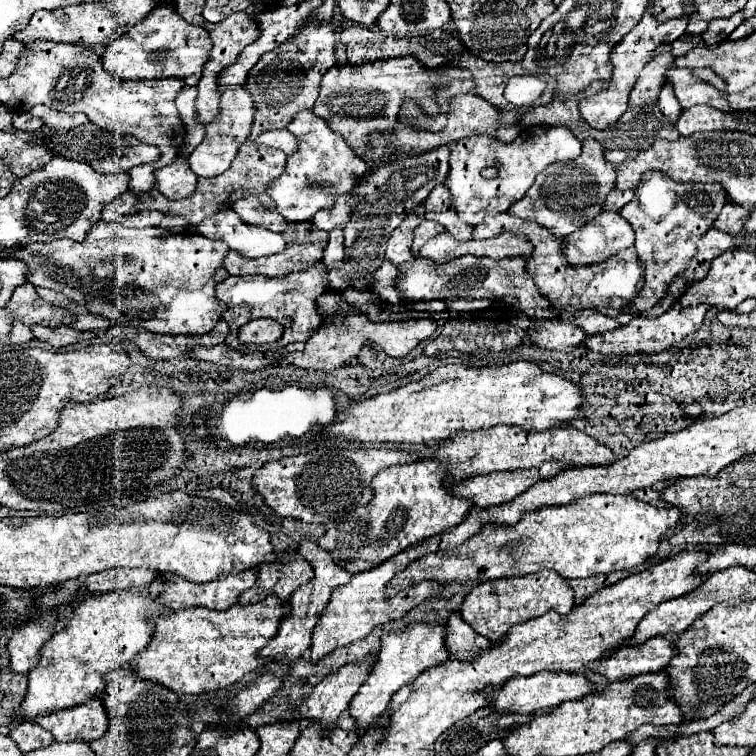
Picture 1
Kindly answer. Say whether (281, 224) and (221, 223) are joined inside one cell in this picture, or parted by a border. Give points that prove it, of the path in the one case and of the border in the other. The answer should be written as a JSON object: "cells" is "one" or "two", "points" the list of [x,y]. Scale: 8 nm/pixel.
{"cells":"two","points":[[232,209],[242,219],[242,222],[246,224],[261,226],[266,228],[266,230],[283,234]]}

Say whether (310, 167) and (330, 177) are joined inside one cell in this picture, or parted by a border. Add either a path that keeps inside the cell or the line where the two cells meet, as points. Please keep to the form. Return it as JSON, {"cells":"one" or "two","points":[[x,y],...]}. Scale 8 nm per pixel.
{"cells":"one","points":[[320,174]]}

